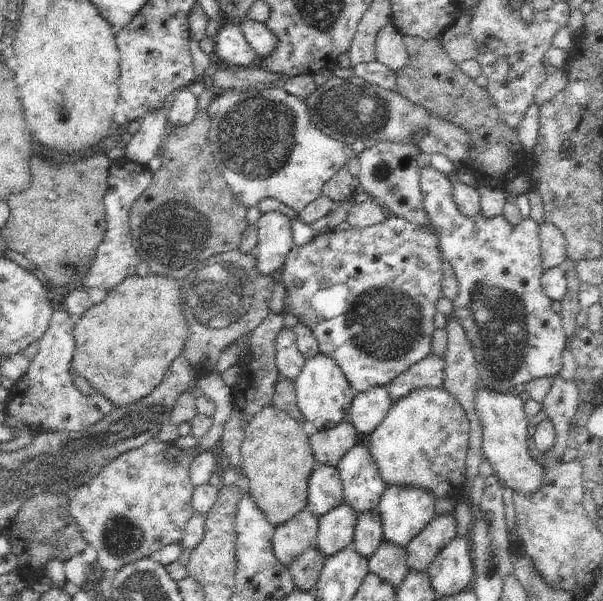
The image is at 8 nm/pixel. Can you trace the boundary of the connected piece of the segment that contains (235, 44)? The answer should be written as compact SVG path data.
M222 23L220 31L214 36L215 49L222 67L239 69L251 67L258 62L255 50L245 40L239 24Z

